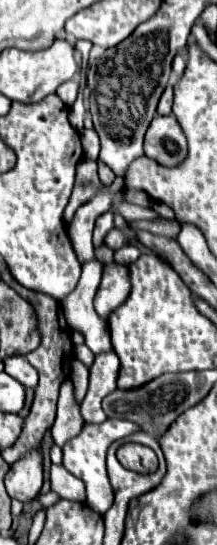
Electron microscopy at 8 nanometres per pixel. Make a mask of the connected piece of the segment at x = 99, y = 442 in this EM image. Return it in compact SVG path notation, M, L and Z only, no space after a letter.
M105 420L101 424L85 424L81 434L63 446L63 466L73 476L83 480L83 484L87 488L87 506L99 514L105 514L109 506L113 504L113 490L107 480L107 448L113 440L125 438L125 434L133 434L135 430L137 430L137 426L133 422L121 422L121 420Z

